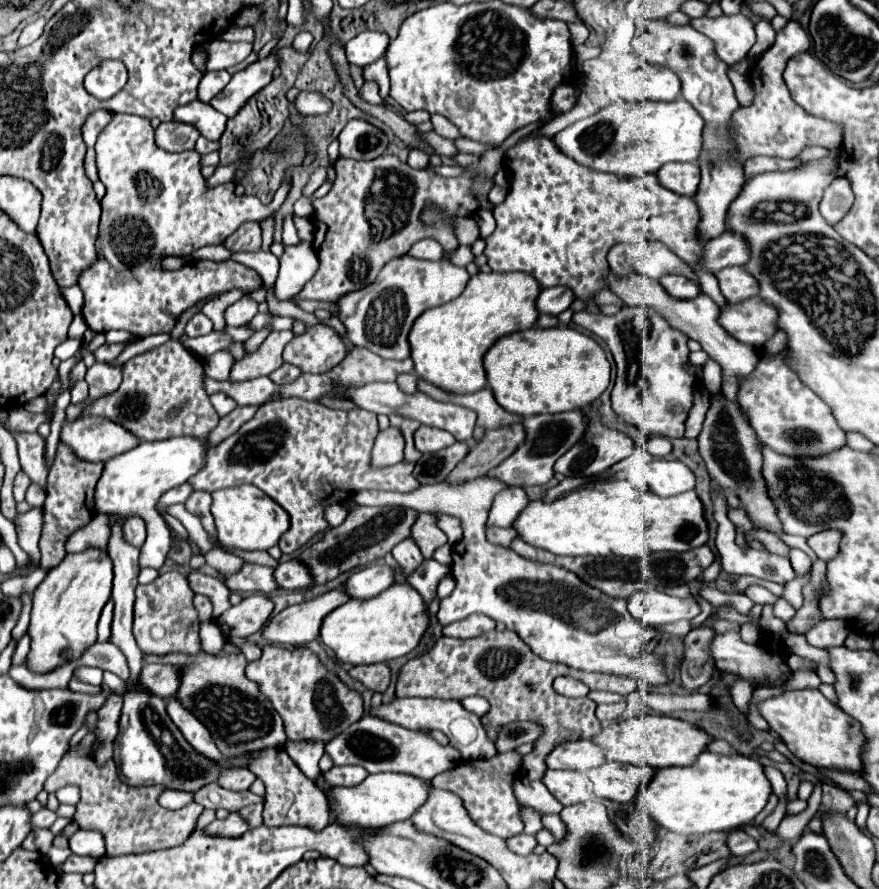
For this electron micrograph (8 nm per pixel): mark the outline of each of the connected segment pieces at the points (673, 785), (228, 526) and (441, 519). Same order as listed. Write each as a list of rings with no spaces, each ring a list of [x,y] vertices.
[[[704,752],[688,768],[660,768],[654,780],[640,792],[636,800],[638,810],[646,810],[660,826],[678,834],[708,834],[714,830],[734,830],[738,826],[750,824],[766,806],[772,794],[772,786],[764,774],[764,766],[752,758],[732,754],[722,756],[714,752]]]
[[[236,486],[236,488],[216,490],[212,498],[214,498],[212,514],[216,520],[218,540],[228,548],[268,550],[276,546],[280,536],[290,528],[288,512],[256,486]]]
[[[438,514],[438,526],[444,530],[444,534],[448,536],[448,544],[454,546],[460,538],[462,538],[462,528],[460,522],[454,516],[446,516],[446,514]]]

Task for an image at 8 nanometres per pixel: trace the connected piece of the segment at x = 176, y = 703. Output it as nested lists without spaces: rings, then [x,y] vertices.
[[[176,696],[166,700],[166,710],[170,720],[178,726],[178,730],[182,732],[182,736],[188,740],[188,744],[202,756],[206,756],[208,760],[214,760],[214,764],[218,764],[218,760],[222,760],[222,754],[218,752],[208,728],[198,722],[182,704],[180,700],[176,700]]]

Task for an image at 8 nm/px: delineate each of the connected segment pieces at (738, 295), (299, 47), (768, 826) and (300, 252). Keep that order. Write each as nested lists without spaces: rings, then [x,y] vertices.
[[[742,266],[724,268],[716,274],[716,278],[728,302],[742,302],[758,294],[758,282]]]
[[[300,30],[294,38],[294,48],[299,52],[304,52],[310,48],[310,42],[312,42],[312,34],[306,30]]]
[[[779,800],[773,812],[766,817],[762,825],[767,832],[775,832],[785,815],[786,802]]]
[[[300,242],[298,246],[286,246],[280,258],[280,272],[274,284],[274,296],[278,300],[292,300],[316,274],[318,266],[320,262],[312,244]]]

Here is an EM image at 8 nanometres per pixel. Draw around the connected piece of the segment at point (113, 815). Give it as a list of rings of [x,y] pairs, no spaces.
[[[80,742],[66,750],[58,768],[44,783],[44,790],[55,793],[63,784],[80,786],[80,802],[76,806],[74,822],[84,830],[96,830],[104,836],[108,844],[108,856],[132,854],[132,852],[150,852],[172,848],[182,844],[194,830],[198,816],[202,814],[200,804],[188,804],[180,810],[166,810],[158,804],[158,796],[166,790],[158,786],[128,786],[122,784],[114,760],[108,760],[104,766],[98,766],[94,756],[84,752]]]

